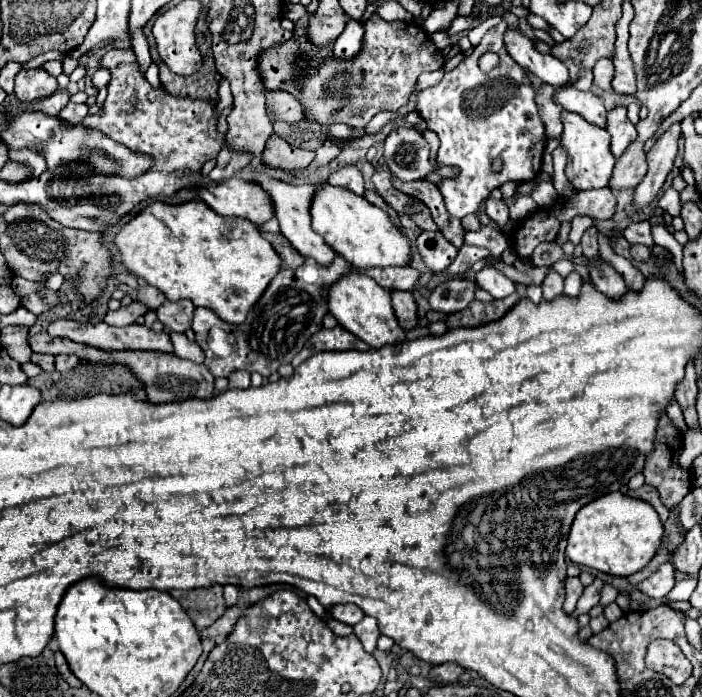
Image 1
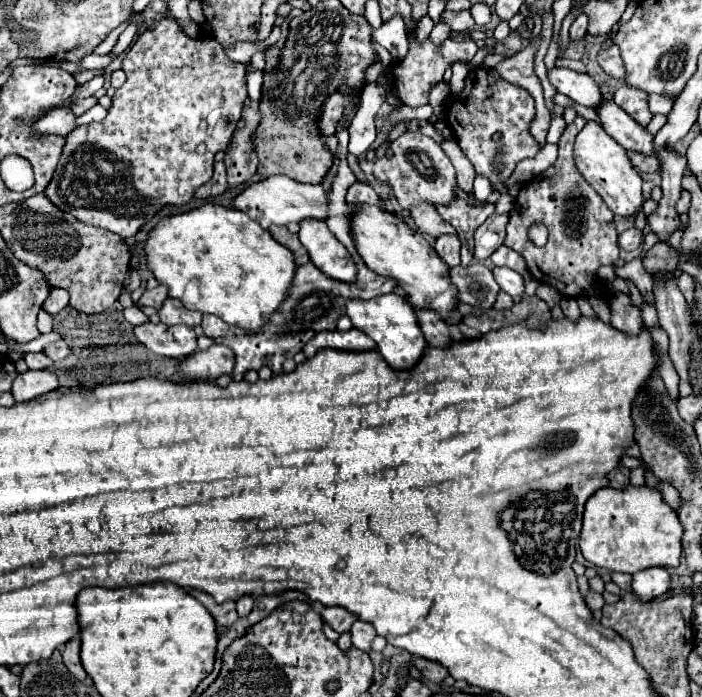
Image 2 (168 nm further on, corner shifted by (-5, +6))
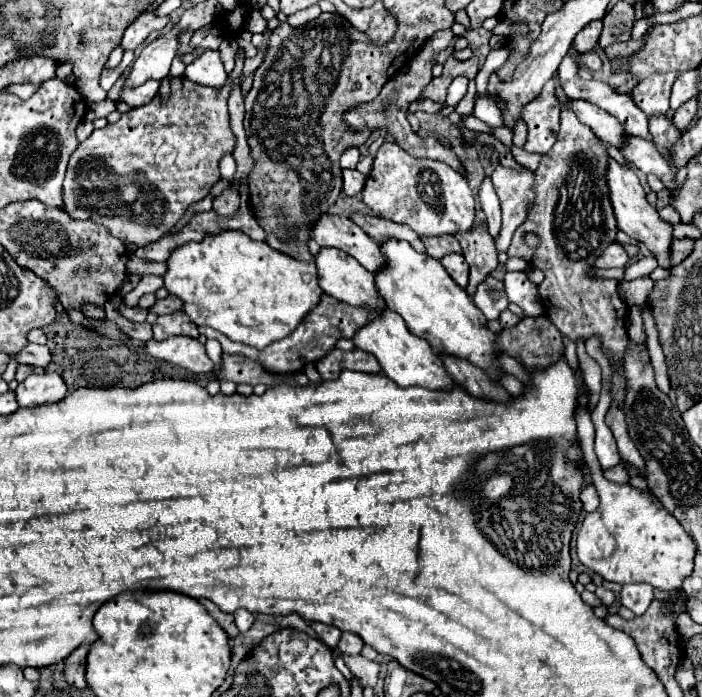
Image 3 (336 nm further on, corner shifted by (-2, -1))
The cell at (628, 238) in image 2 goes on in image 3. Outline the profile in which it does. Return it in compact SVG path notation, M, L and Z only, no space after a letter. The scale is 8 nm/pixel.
M613 242L613 244L607 246L605 252L593 262L593 266L595 266L595 268L623 268L623 266L627 264L627 260L629 260L629 256L627 256L627 252L623 250L623 246L617 244L617 242Z

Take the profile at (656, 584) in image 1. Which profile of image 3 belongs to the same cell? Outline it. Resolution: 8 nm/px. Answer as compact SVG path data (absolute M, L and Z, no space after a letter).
M625 584L621 588L619 600L621 600L621 606L641 616L653 602L653 588L649 584Z

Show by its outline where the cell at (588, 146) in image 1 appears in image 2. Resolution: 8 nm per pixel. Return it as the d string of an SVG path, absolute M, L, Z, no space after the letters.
M586 121L584 129L576 135L574 141L574 161L582 177L596 189L596 193L604 199L604 203L616 215L632 215L640 209L642 203L642 179L638 171L626 157L626 149L614 141L598 121Z

